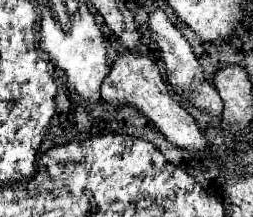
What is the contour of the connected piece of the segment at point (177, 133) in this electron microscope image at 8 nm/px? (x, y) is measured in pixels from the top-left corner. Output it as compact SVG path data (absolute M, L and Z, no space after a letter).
M124 52L118 54L118 58L112 62L108 76L102 82L100 88L102 100L108 104L130 104L142 110L154 124L156 128L176 146L192 150L196 156L204 154L206 148L206 138L200 134L194 118L168 94L168 88L162 80L162 74L156 66L156 62L144 54L134 54L134 52Z

